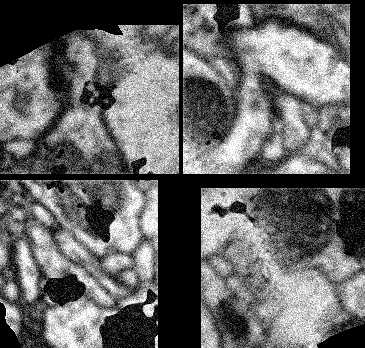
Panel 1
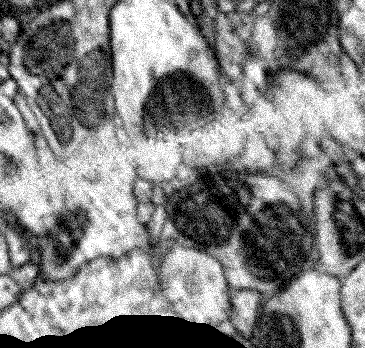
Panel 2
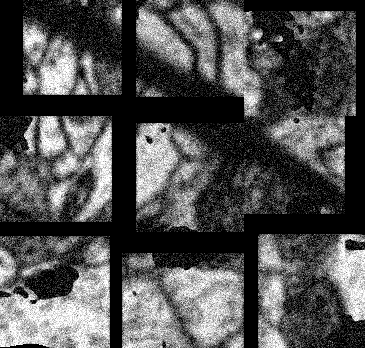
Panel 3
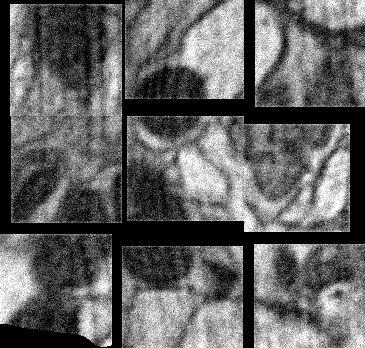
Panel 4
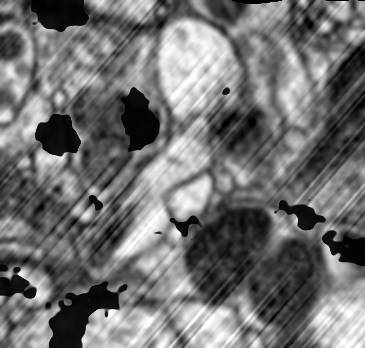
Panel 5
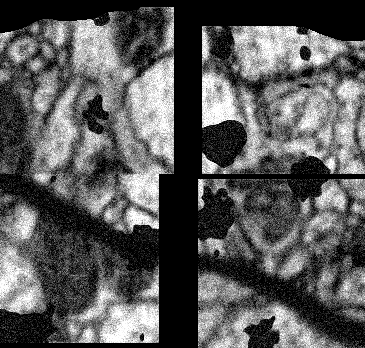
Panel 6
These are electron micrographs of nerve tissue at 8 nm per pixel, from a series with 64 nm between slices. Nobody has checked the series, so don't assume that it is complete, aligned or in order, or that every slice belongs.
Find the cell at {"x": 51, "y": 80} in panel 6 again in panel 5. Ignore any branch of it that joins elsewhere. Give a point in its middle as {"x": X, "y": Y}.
{"x": 320, "y": 68}

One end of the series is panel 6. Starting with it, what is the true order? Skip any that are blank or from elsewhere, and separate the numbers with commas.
6, 5, 3, 4, 2, 1

